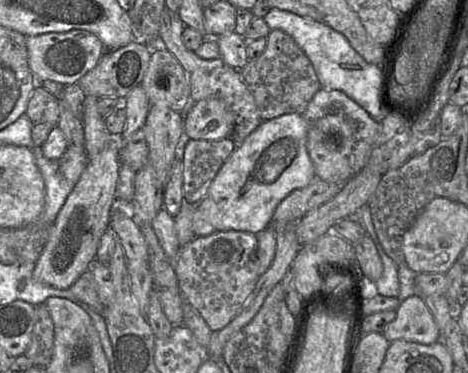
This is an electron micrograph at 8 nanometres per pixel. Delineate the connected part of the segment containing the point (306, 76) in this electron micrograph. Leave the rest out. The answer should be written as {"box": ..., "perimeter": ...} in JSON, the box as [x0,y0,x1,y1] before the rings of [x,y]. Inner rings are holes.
{"box":[239,29,321,121],"perimeter":[[[279,29],[269,31],[264,52],[258,59],[249,60],[239,73],[254,97],[262,121],[291,113],[303,115],[313,96],[321,89],[309,58],[290,35]]]}

